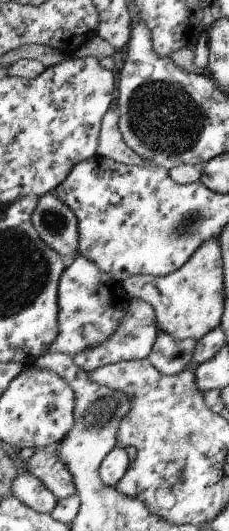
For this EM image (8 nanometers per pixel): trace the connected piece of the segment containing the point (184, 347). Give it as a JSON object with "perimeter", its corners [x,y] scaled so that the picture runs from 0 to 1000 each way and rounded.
{"perimeter":[[[690,629],[646,676],[703,702],[769,706],[847,689],[838,670],[852,655],[856,640],[843,637],[764,642],[721,629]]]}

